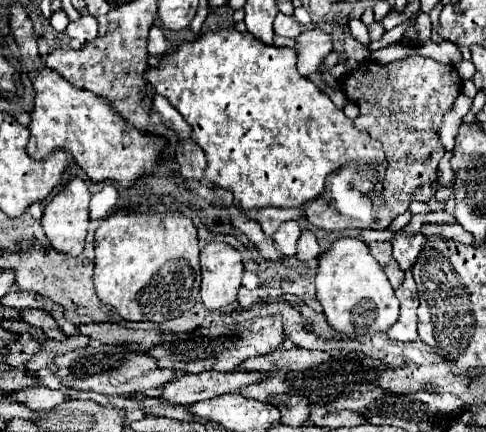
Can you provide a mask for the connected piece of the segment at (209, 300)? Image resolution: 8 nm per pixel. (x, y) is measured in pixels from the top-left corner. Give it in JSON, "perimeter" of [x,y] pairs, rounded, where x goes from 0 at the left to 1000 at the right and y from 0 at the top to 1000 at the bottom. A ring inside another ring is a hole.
{"perimeter":[[[428,563],[412,581],[412,688],[428,720],[457,720],[486,697],[502,613],[486,576],[461,563]]]}

